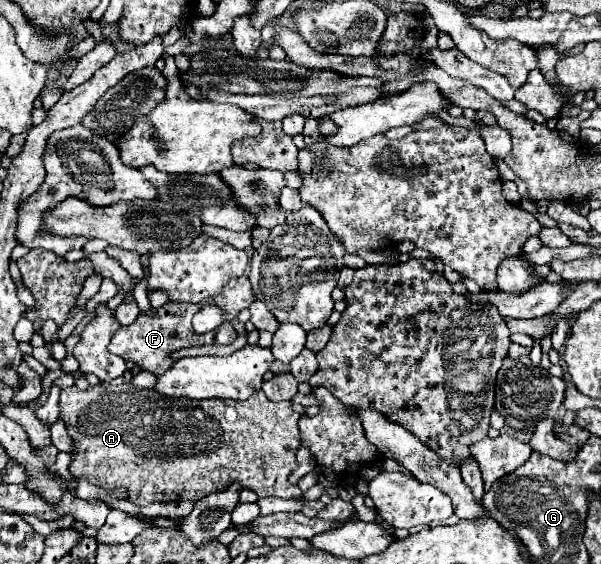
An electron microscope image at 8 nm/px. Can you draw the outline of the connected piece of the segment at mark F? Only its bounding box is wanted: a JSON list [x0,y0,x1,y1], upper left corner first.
[108,303,200,375]

